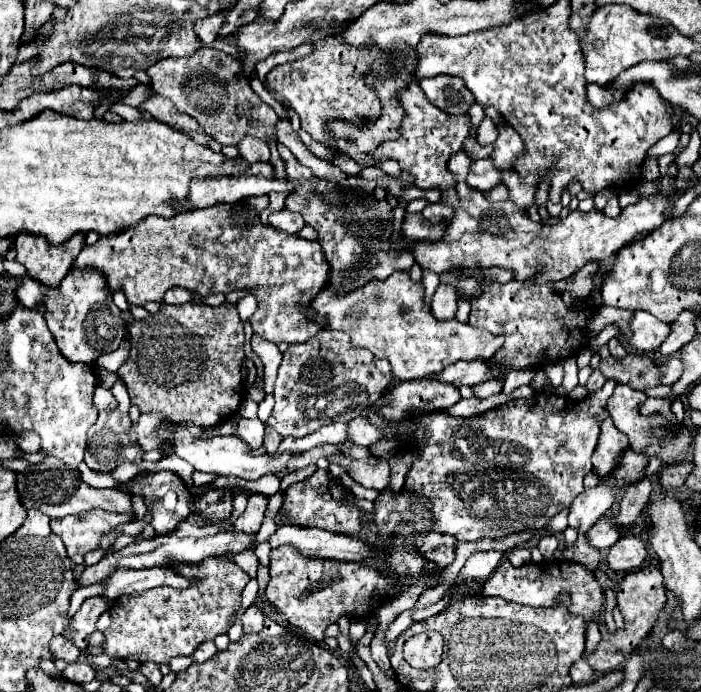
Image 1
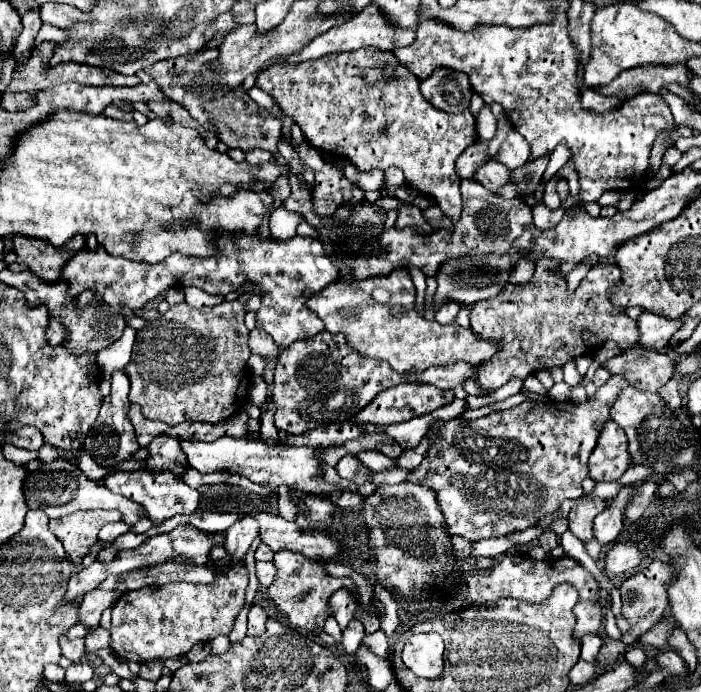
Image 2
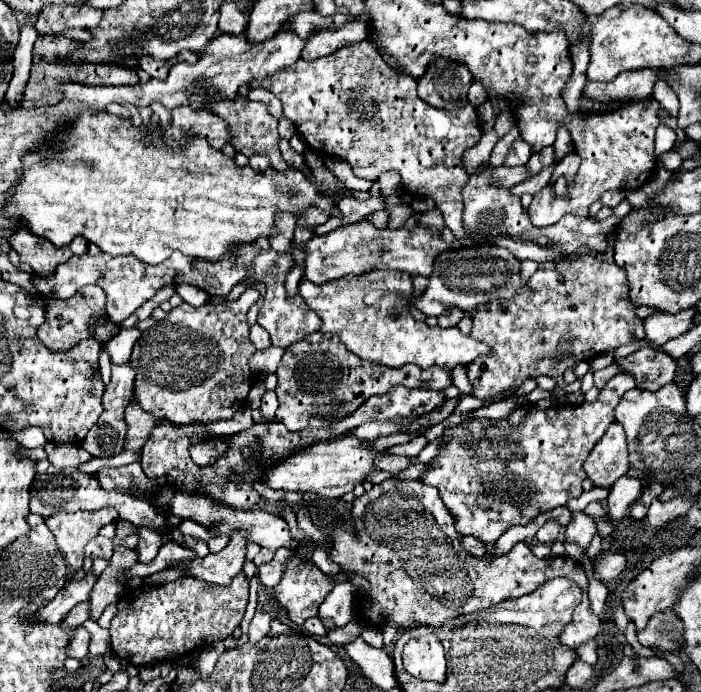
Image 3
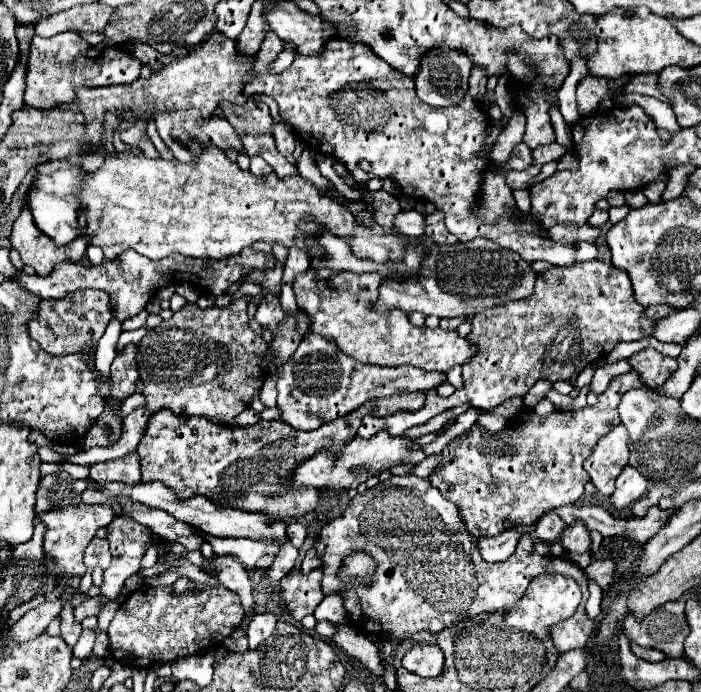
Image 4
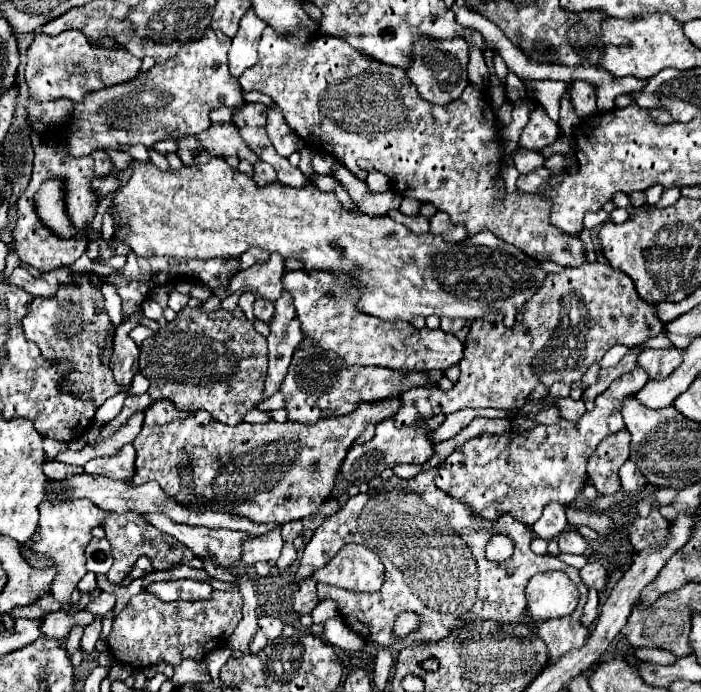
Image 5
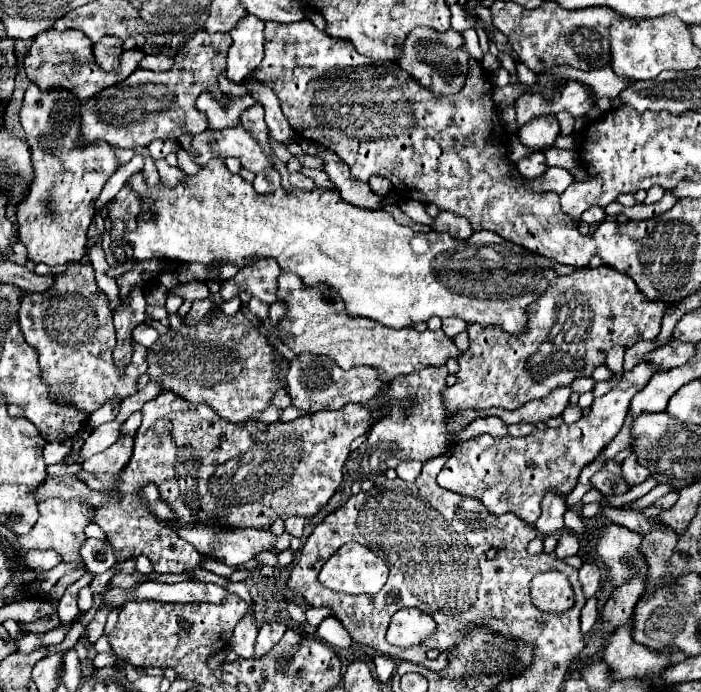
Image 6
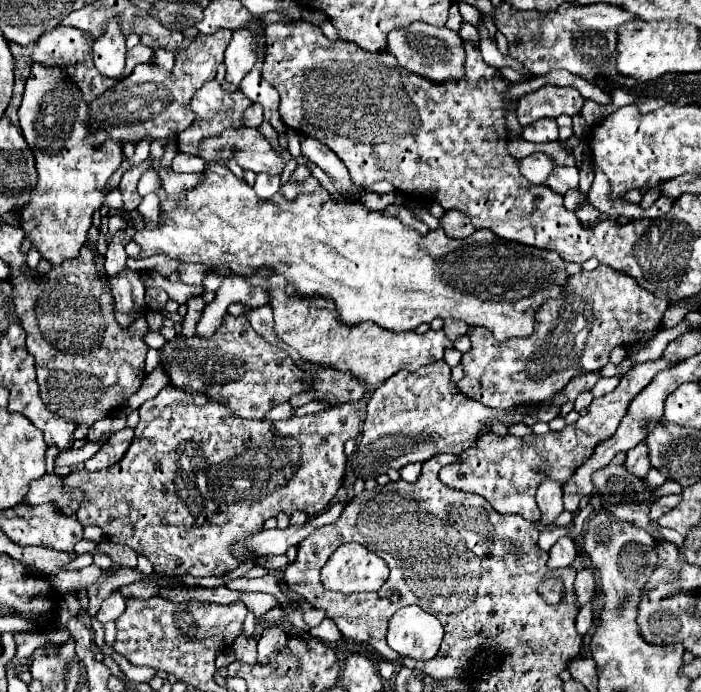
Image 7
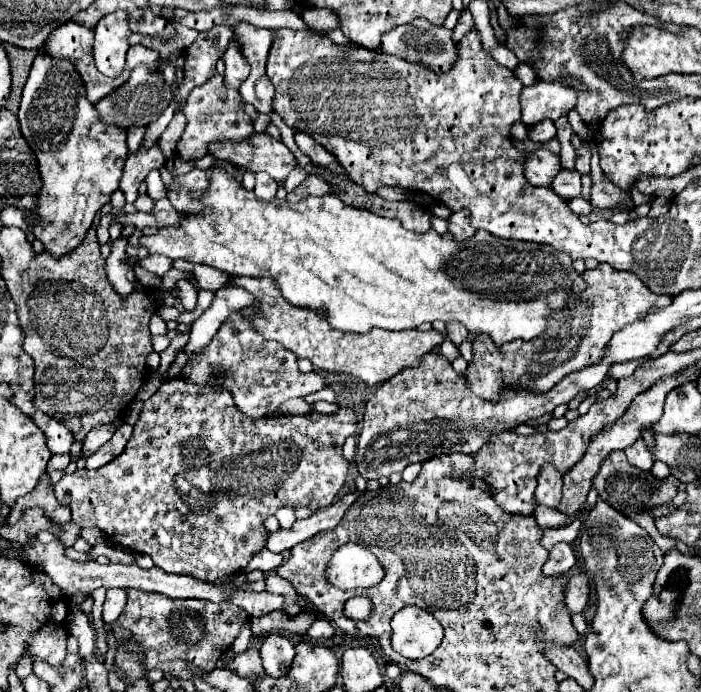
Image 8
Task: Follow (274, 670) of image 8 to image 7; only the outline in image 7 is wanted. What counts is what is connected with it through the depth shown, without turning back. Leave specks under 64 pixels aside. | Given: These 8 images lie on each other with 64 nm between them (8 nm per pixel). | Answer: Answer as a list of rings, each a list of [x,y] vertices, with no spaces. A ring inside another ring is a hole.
[[[268,626],[258,638],[258,662],[266,664],[268,656],[276,650],[286,650],[286,632],[280,626]]]

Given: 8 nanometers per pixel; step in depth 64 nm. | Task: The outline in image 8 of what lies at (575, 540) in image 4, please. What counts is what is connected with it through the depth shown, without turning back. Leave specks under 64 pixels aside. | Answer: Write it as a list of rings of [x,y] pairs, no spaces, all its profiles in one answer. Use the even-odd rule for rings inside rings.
[[[560,542],[550,550],[550,556],[548,556],[546,564],[542,566],[542,570],[546,576],[566,574],[574,566],[574,562],[576,562],[576,556],[574,556],[572,546],[566,542]]]

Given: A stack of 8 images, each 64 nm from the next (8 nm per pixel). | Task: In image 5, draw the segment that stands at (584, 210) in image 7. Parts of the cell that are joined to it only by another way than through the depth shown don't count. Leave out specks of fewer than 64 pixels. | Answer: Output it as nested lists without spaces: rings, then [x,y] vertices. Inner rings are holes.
[[[604,210],[590,212],[590,214],[586,214],[586,218],[584,218],[584,226],[586,226],[588,230],[594,230],[596,226],[602,226],[606,220],[608,220],[608,214],[606,214]]]

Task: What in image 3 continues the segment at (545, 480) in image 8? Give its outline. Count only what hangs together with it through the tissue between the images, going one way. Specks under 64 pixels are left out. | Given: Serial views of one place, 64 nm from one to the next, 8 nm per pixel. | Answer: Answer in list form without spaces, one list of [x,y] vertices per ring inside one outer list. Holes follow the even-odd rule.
[[[546,522],[546,524],[538,530],[536,538],[538,538],[540,544],[552,544],[552,542],[558,540],[558,534],[560,534],[560,524],[558,524],[558,522]]]

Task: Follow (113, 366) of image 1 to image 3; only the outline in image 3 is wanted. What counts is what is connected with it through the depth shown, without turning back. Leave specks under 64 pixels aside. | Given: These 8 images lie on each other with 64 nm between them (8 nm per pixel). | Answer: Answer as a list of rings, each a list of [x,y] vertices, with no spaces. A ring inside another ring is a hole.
[[[122,328],[118,336],[114,336],[104,348],[106,352],[110,354],[110,362],[112,364],[122,364],[122,362],[128,362],[128,354],[132,352],[132,346],[134,342],[140,338],[140,330],[138,328]]]

